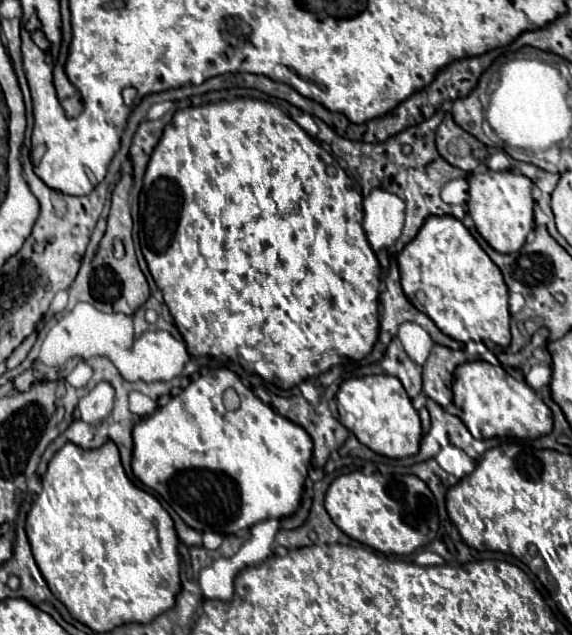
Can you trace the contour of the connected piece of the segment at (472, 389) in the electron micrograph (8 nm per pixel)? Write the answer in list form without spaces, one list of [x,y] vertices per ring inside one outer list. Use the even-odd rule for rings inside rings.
[[[469,361],[453,371],[453,403],[461,409],[459,417],[475,439],[537,439],[553,427],[553,417],[543,399],[527,383],[513,379],[503,367],[487,361]]]

